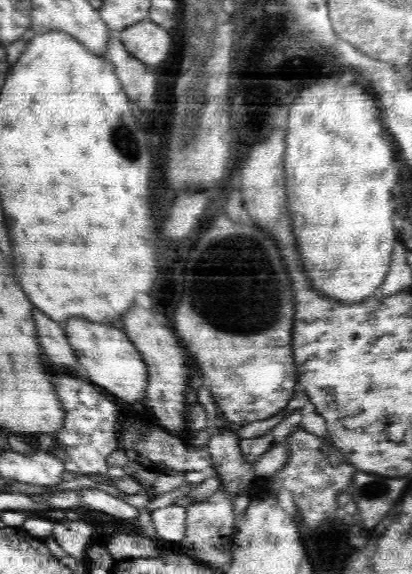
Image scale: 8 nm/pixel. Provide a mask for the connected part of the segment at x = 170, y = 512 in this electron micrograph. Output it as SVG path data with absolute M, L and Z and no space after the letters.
M171 505L170 507L163 507L150 512L152 517L153 525L157 531L157 535L169 542L182 542L183 536L181 533L185 529L186 525L186 508L179 507L179 505Z

